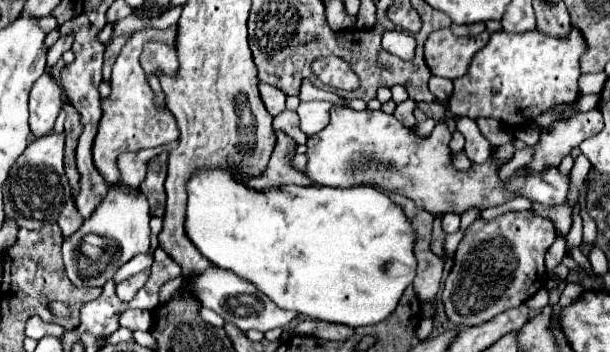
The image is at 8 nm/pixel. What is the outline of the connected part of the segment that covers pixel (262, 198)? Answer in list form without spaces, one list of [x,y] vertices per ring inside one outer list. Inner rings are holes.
[[[199,167],[187,183],[187,193],[185,233],[199,253],[215,267],[229,269],[253,283],[281,309],[349,327],[375,325],[395,311],[399,297],[415,277],[413,227],[401,207],[377,189],[281,185],[277,189],[257,191],[249,189],[223,167]]]

